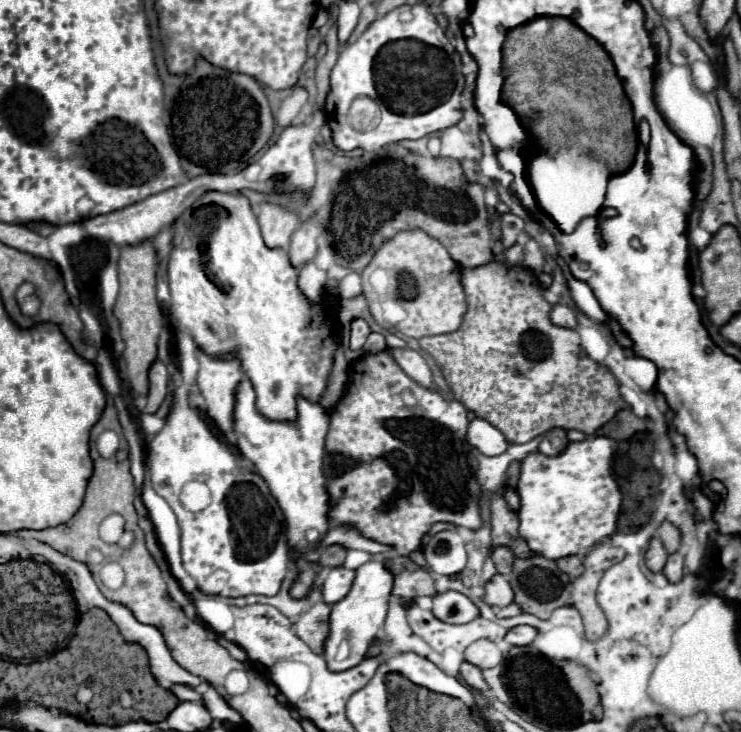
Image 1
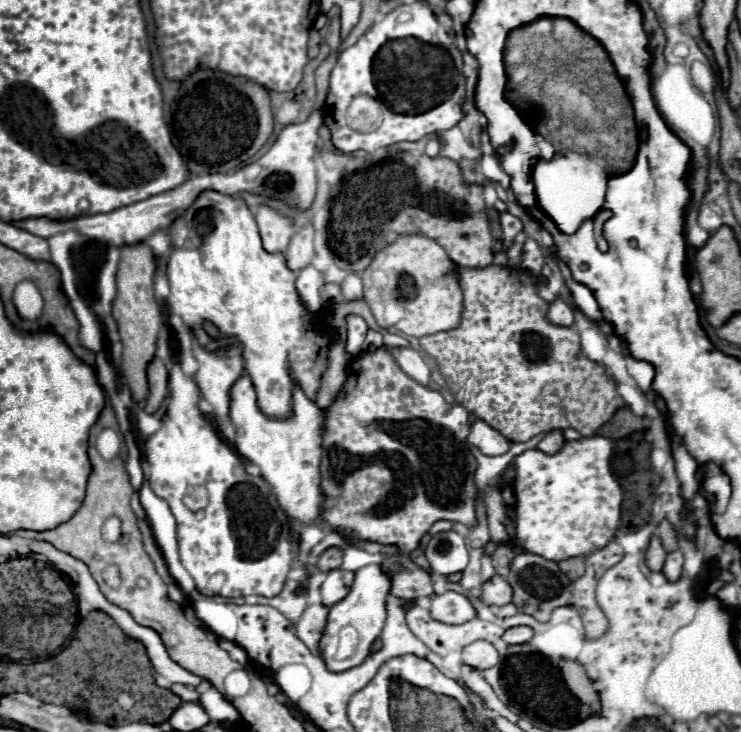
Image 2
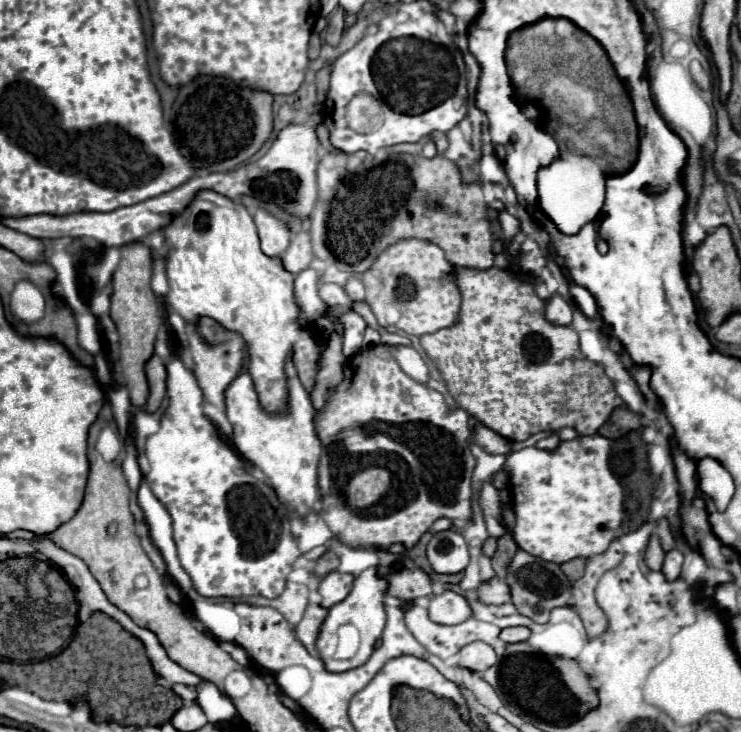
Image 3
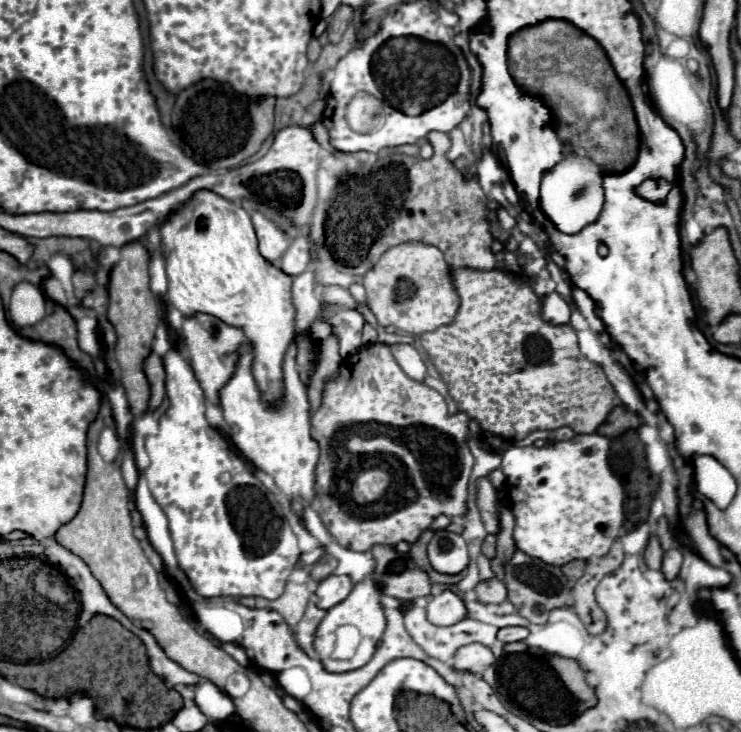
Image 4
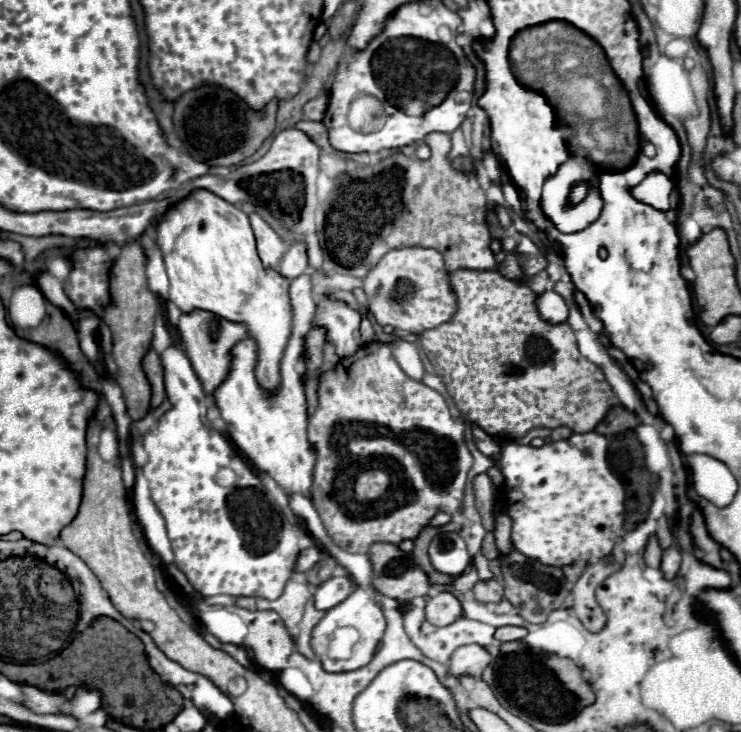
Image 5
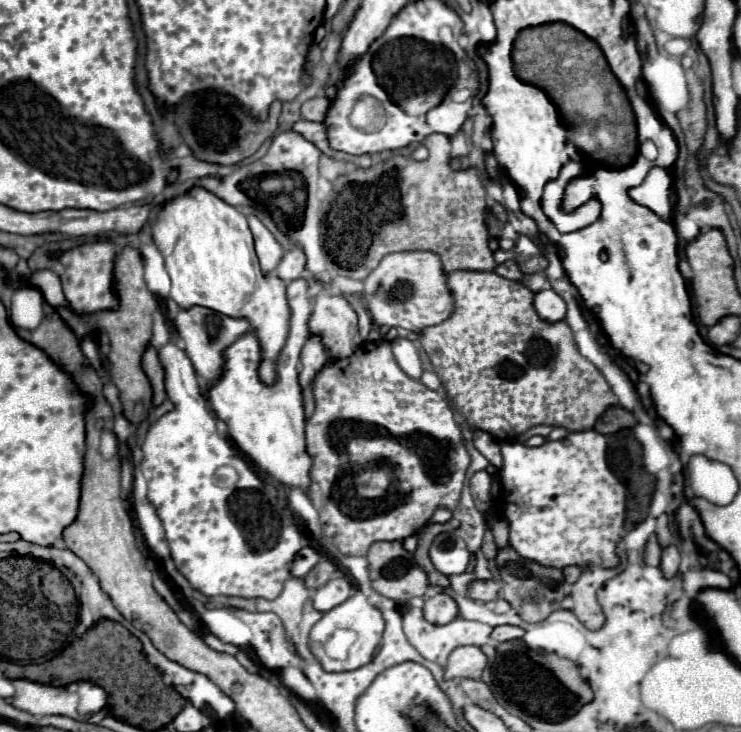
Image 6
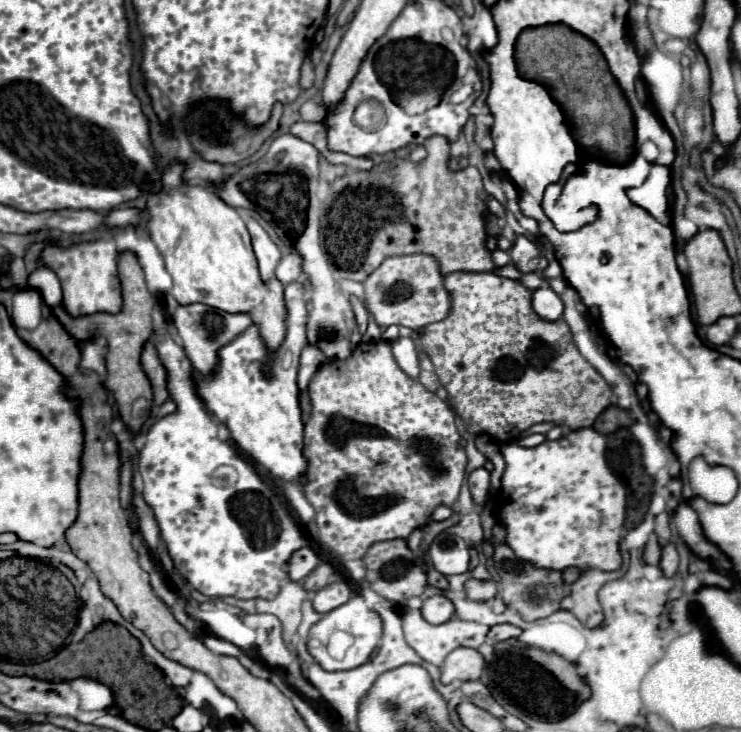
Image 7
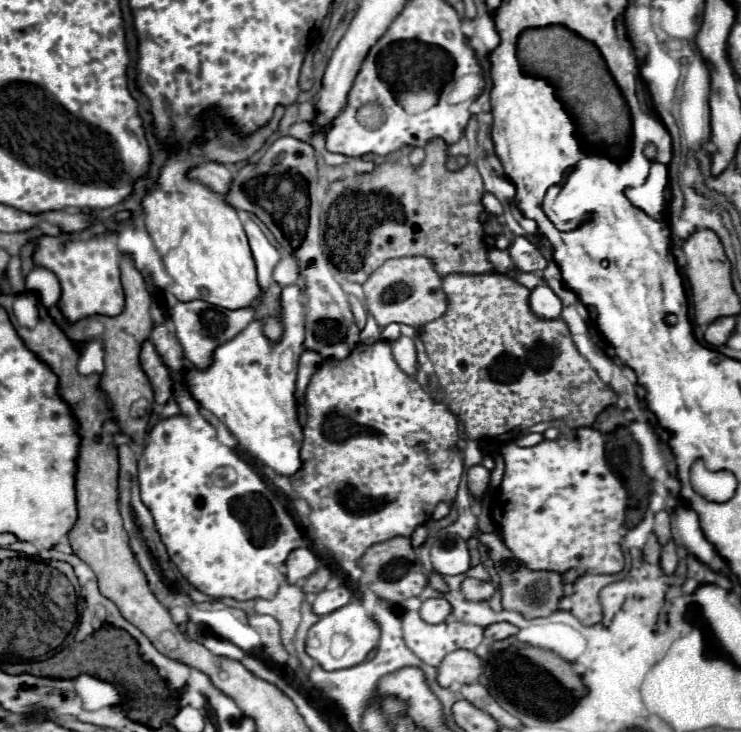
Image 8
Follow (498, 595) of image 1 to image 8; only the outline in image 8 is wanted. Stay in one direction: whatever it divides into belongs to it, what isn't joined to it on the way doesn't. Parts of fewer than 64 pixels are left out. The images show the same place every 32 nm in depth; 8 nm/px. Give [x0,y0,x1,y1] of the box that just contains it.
[462,578,496,600]

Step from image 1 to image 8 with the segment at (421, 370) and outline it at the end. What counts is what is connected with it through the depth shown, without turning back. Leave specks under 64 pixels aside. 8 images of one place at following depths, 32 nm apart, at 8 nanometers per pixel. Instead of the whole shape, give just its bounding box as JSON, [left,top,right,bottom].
[390,336,418,376]

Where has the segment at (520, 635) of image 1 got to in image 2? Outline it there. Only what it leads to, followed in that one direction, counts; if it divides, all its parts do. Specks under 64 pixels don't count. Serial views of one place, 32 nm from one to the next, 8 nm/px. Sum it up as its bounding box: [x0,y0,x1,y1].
[502,626,534,644]

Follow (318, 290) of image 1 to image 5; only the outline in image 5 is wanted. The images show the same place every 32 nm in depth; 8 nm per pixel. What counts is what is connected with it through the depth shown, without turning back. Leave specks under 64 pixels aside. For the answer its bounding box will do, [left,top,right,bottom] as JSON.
[214,274,316,498]

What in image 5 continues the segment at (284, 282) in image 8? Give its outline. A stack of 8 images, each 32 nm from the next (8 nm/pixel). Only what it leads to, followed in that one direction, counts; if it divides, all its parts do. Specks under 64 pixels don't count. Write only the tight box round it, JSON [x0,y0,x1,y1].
[278,240,308,278]

